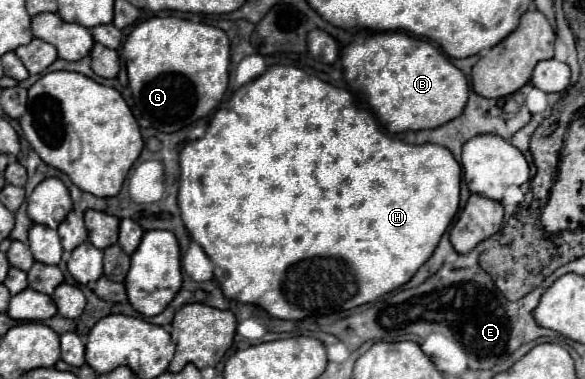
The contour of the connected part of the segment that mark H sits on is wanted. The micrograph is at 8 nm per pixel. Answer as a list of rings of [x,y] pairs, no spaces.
[[[270,66],[260,78],[238,88],[232,98],[216,110],[210,120],[206,134],[194,142],[188,142],[180,152],[180,190],[178,206],[182,212],[184,226],[188,228],[194,242],[202,246],[208,258],[214,262],[214,278],[218,280],[226,298],[258,304],[270,316],[280,320],[302,320],[312,314],[332,314],[336,310],[350,310],[380,298],[406,284],[416,270],[432,256],[442,234],[450,226],[460,202],[460,174],[462,168],[454,160],[448,148],[438,144],[412,146],[384,134],[378,128],[376,118],[366,110],[352,104],[352,96],[336,86],[322,82],[316,76],[306,74],[296,66]]]

